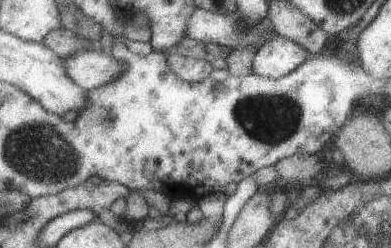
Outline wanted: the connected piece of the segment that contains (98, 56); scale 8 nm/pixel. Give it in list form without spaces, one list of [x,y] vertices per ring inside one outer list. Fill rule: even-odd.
[[[100,48],[91,50],[79,50],[75,55],[64,58],[67,73],[86,90],[92,90],[107,82],[117,79],[122,74],[122,63],[119,63],[108,51]]]

